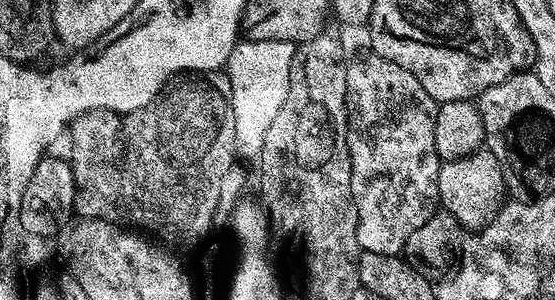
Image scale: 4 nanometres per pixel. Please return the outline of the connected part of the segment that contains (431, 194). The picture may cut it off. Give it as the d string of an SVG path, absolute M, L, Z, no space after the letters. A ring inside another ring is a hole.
M366 53L360 59L350 60L347 63L347 144L349 145L349 157L351 158L351 196L357 205L357 241L363 251L371 253L381 253L382 255L399 255L402 252L405 241L416 229L421 229L425 221L440 206L439 202L439 168L441 160L438 157L437 148L434 144L434 119L437 104L425 89L421 89L421 81L413 77L401 65L389 61L385 57L374 53Z

